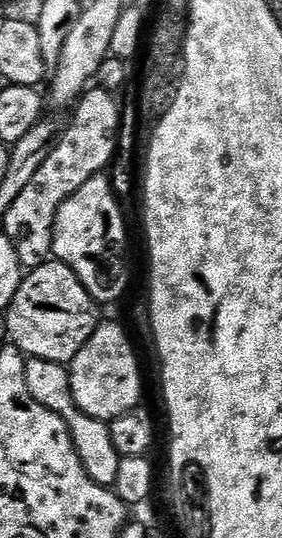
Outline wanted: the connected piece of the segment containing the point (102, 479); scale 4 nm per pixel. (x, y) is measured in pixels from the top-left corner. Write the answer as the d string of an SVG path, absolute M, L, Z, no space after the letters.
M40 358L26 359L25 364L26 387L29 388L29 394L33 400L36 400L42 407L56 412L65 420L66 426L70 430L70 439L73 440L74 450L90 478L102 486L114 487L120 457L117 448L113 448L110 425L90 417L76 408L71 392L70 371L64 365Z

